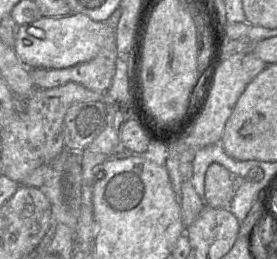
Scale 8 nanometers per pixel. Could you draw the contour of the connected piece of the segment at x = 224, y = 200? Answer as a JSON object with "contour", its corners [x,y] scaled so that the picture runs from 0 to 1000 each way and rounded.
{"contour":[[[765,629],[740,672],[736,780],[765,803],[827,807],[845,761],[830,664],[787,629]]]}

